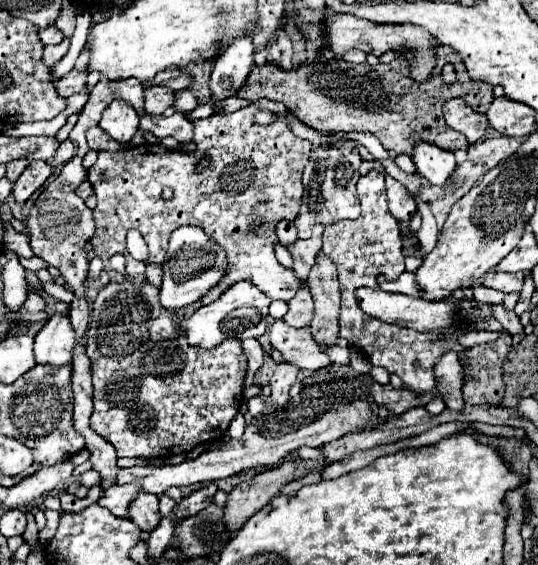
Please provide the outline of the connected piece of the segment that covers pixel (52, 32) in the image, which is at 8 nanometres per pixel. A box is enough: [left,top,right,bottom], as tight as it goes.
[39,25,63,45]

